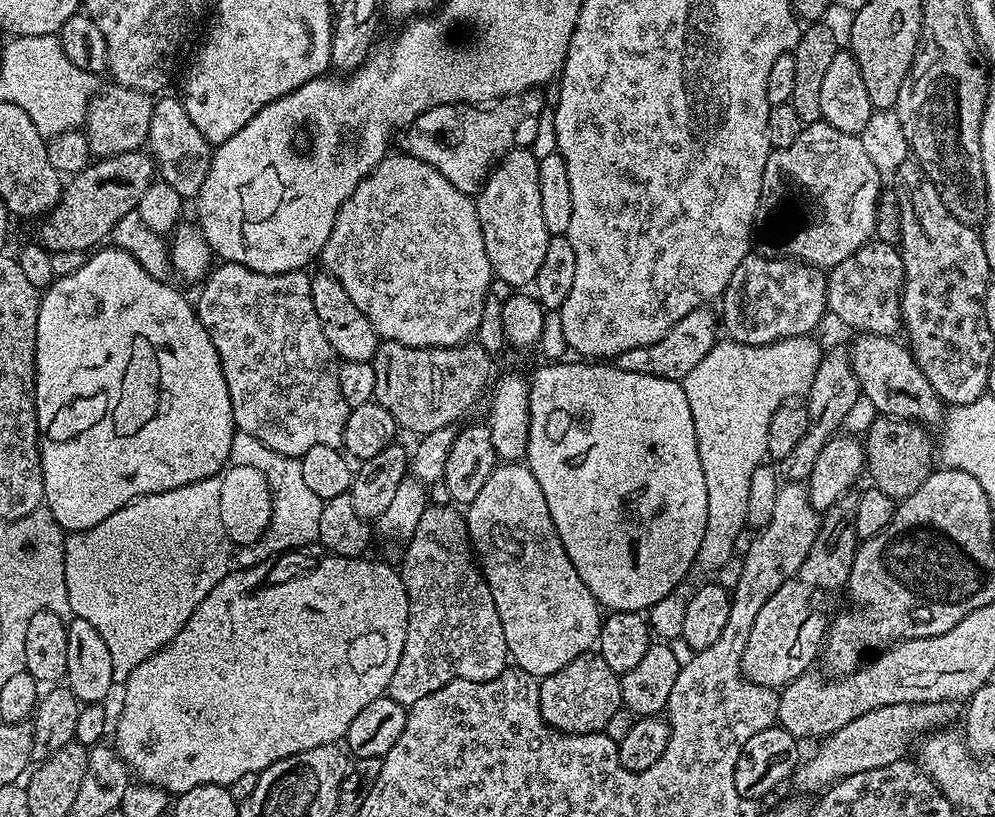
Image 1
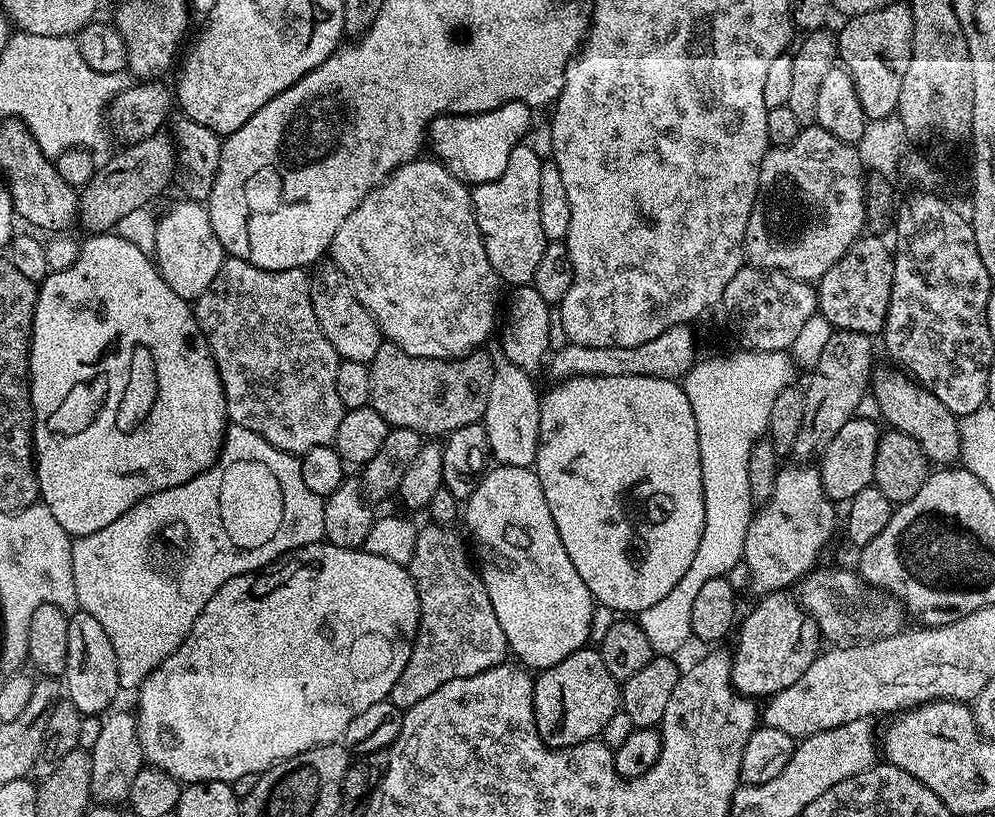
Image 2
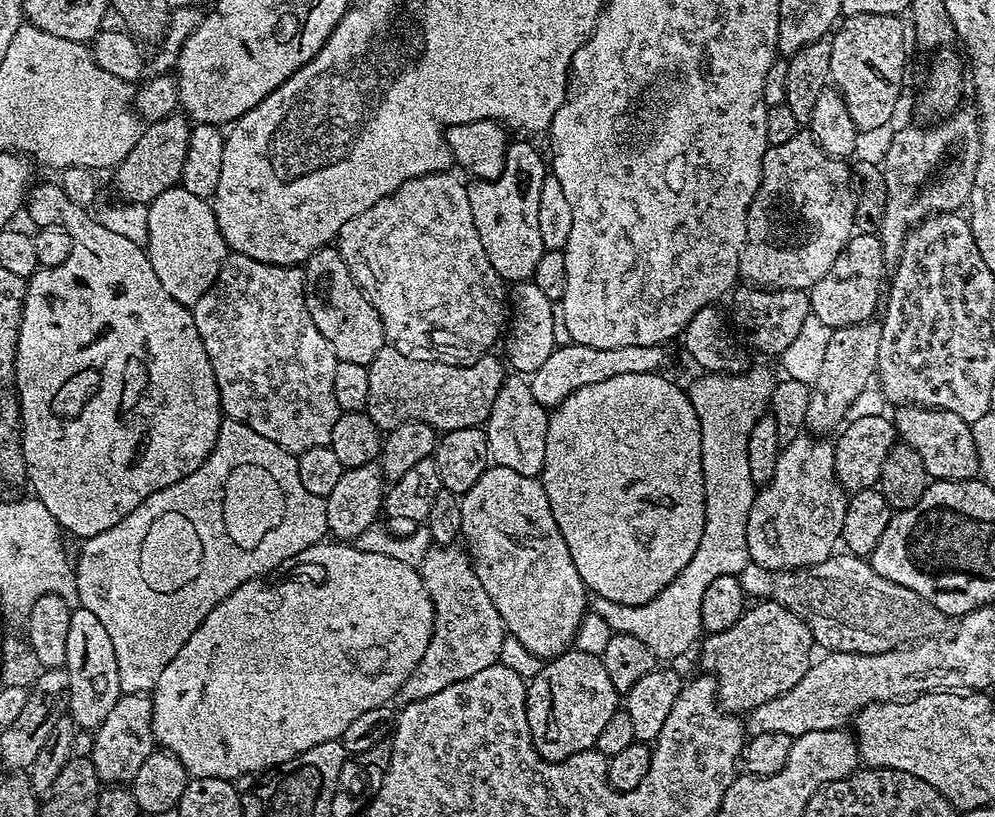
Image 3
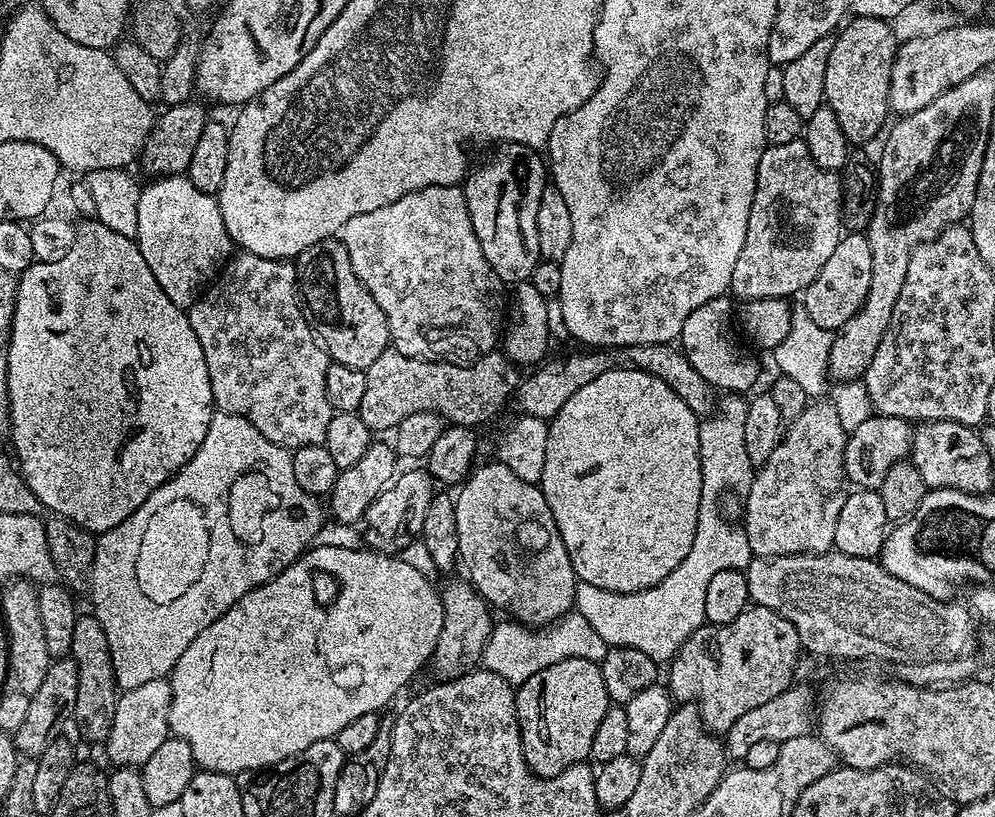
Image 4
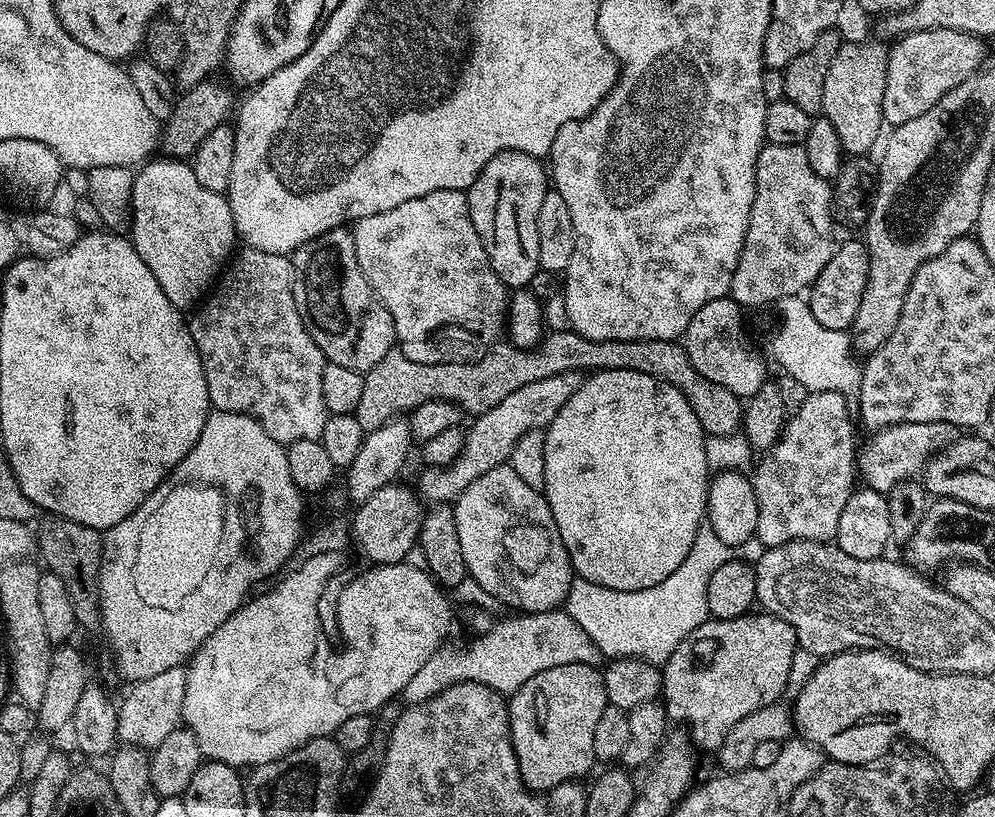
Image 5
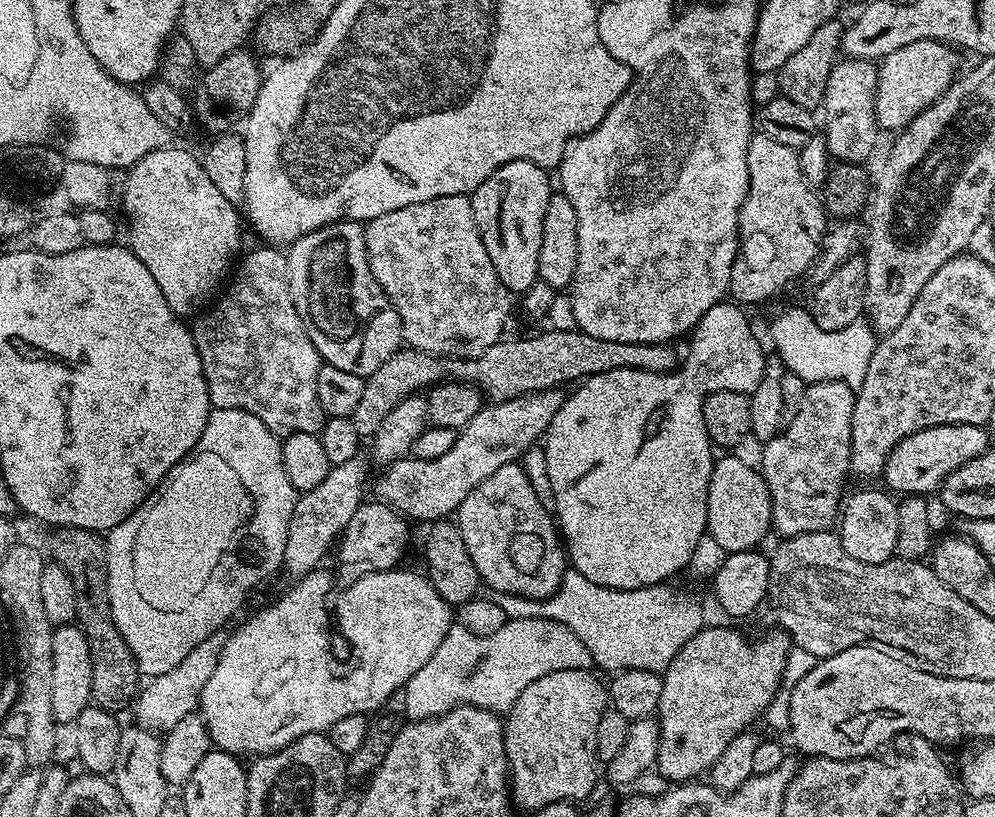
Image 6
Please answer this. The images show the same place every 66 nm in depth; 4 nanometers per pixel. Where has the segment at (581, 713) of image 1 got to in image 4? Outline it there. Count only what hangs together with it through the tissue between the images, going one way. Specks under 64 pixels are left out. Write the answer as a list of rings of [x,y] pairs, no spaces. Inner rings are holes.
[[[566,658],[540,670],[516,688],[516,717],[528,769],[535,776],[557,776],[591,757],[594,734],[610,707],[599,663]]]

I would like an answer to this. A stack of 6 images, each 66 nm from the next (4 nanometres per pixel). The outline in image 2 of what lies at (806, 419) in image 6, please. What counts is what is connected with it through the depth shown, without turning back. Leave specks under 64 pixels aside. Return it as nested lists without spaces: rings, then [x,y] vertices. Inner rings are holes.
[[[792,462],[789,468],[781,467],[776,473],[774,490],[770,494],[770,498],[755,509],[750,526],[746,530],[742,562],[748,568],[751,591],[756,591],[756,594],[767,594],[788,590],[791,589],[792,583],[793,587],[813,571],[817,567],[816,559],[819,558],[820,551],[831,538],[832,531],[835,528],[837,531],[838,512],[836,516],[836,508],[837,505],[824,493],[819,467],[809,466],[804,462]]]

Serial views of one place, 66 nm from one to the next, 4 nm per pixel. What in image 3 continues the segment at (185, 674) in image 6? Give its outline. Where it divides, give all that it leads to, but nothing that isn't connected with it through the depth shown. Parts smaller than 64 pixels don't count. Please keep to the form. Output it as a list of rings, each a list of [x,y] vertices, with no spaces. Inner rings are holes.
[[[124,694],[106,714],[106,722],[95,729],[96,741],[91,754],[94,770],[104,786],[131,785],[134,774],[142,767],[142,762],[154,751],[152,735],[152,698],[148,694]]]

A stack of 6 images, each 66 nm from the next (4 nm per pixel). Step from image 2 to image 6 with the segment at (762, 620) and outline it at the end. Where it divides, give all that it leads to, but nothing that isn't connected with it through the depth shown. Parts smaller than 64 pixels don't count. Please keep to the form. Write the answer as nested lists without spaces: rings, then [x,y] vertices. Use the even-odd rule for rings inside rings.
[[[701,627],[674,654],[674,658],[662,675],[662,698],[658,709],[660,721],[660,745],[655,771],[661,772],[668,782],[692,782],[707,773],[722,758],[722,750],[730,744],[739,732],[751,729],[756,719],[763,717],[774,703],[776,691],[782,688],[784,667],[788,652],[794,647],[789,635],[783,630],[768,632],[757,640],[743,636],[736,628]]]

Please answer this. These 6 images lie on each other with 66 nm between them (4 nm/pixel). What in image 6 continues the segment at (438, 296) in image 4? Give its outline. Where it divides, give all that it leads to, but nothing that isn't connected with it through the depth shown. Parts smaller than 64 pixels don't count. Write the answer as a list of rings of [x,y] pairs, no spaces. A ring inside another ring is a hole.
[[[439,196],[421,204],[400,206],[398,210],[384,212],[378,218],[367,221],[364,237],[366,238],[370,270],[376,281],[382,286],[382,290],[387,294],[388,300],[398,310],[400,325],[404,331],[403,343],[407,347],[415,348],[417,352],[427,352],[429,356],[475,360],[483,352],[490,350],[490,346],[494,346],[505,335],[504,323],[508,320],[508,311],[512,308],[513,297],[508,289],[502,286],[498,274],[494,274],[494,262],[490,262],[490,258],[486,254],[486,246],[482,246],[482,238],[478,234],[478,226],[474,222],[472,202],[468,196]]]

